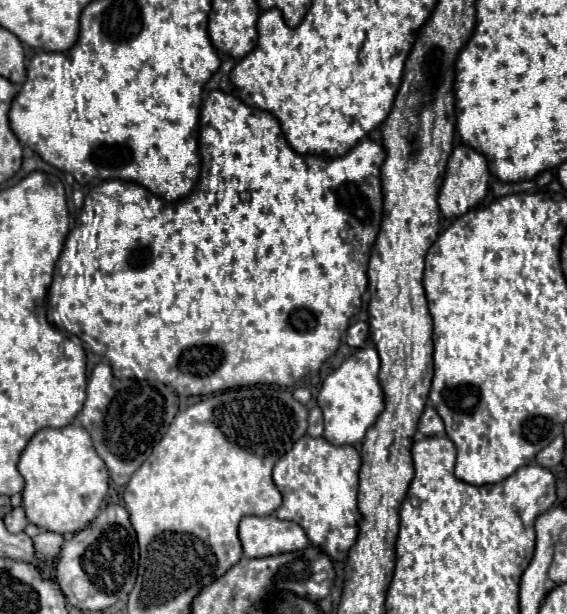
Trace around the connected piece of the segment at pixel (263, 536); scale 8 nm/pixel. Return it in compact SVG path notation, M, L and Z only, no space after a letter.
M244 516L238 534L246 558L276 556L308 546L308 538L296 522L278 520L276 516Z

